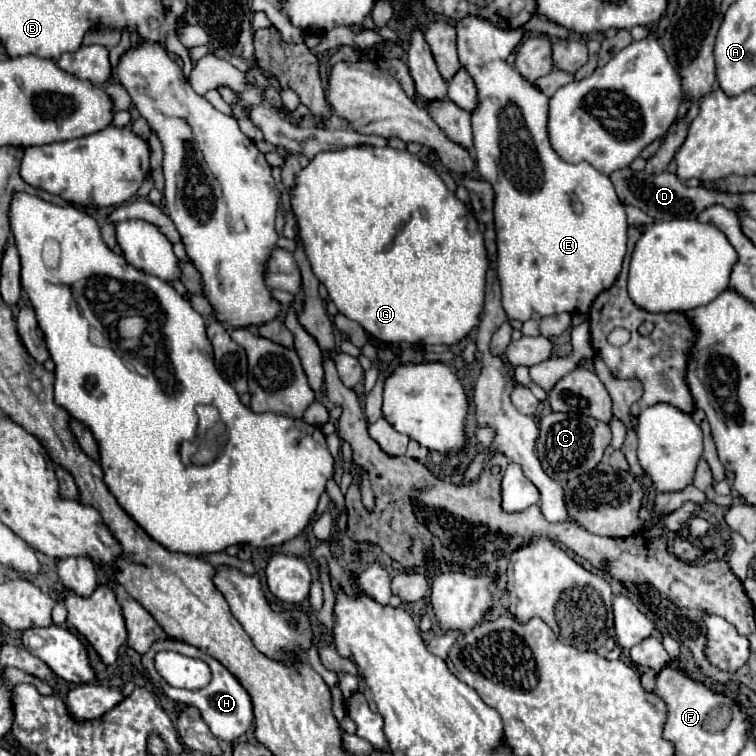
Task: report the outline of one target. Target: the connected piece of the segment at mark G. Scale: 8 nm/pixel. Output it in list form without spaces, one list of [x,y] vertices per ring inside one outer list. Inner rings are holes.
[[[347,147],[321,151],[295,177],[295,197],[291,205],[315,277],[327,287],[337,309],[347,319],[357,321],[373,339],[381,343],[403,341],[413,345],[423,341],[429,345],[453,345],[469,335],[481,321],[485,273],[489,267],[483,233],[479,231],[475,215],[417,155],[393,147]],[[445,219],[453,219],[453,223],[457,223],[461,239],[445,239]]]

